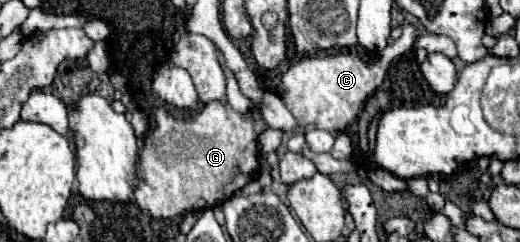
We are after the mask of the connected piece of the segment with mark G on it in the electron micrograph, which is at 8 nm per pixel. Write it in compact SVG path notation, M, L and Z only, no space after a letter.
M207 102L201 112L193 118L173 118L165 108L155 110L155 130L145 138L137 164L137 190L135 200L143 212L157 220L183 216L187 212L201 212L221 204L239 192L245 186L245 168L247 184L257 178L259 172L259 136L269 128L263 116L255 120L253 112L239 114L227 102Z

